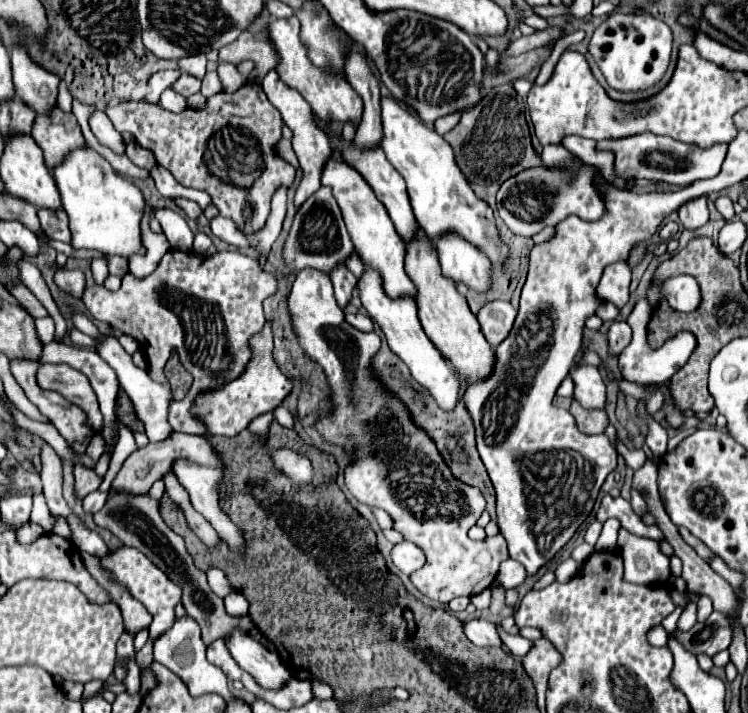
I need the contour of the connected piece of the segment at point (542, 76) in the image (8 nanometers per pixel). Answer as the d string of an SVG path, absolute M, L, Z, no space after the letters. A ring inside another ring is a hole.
M556 46L554 48L554 52L550 54L550 58L542 64L542 68L540 68L540 74L538 74L538 78L536 78L536 84L546 84L548 80L550 80L550 76L552 76L552 70L554 70L554 66L556 66L556 60L560 58L560 54L564 52L566 48L560 48L560 46Z

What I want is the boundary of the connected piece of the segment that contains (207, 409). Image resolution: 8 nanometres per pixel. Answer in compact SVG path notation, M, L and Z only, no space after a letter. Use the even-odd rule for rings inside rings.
M268 322L264 330L250 340L250 346L254 352L254 360L248 364L246 372L240 378L224 384L220 390L200 394L192 408L194 416L206 422L208 434L236 436L246 428L246 424L250 424L250 420L254 420L254 416L274 412L284 402L284 398L288 398L288 394L292 392L292 380L284 376L276 366L276 362L272 360L272 330Z

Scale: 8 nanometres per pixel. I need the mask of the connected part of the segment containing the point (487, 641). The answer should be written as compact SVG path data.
M468 620L464 622L466 638L476 646L500 646L500 638L496 626L486 620Z

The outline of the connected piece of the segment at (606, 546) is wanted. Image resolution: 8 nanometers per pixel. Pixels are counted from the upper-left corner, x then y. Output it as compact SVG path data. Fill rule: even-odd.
M606 520L604 522L604 528L602 528L602 534L596 542L596 550L612 550L616 548L616 540L618 540L618 530L622 528L620 520Z

